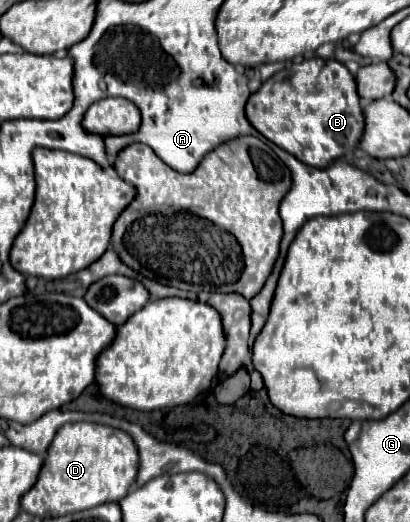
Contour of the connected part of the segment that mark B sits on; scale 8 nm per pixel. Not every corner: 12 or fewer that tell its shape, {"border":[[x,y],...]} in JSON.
{"border":[[304,58],[250,96],[270,142],[326,168],[366,126],[356,78]]}

